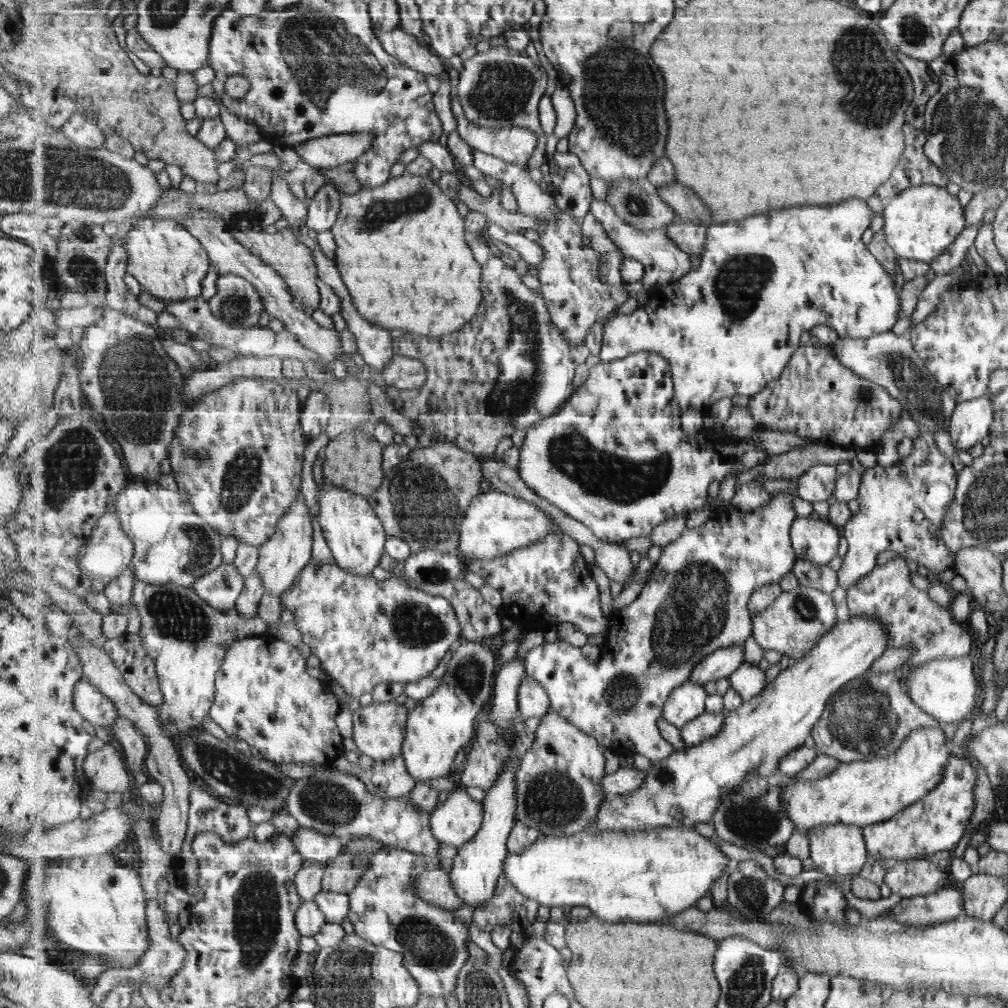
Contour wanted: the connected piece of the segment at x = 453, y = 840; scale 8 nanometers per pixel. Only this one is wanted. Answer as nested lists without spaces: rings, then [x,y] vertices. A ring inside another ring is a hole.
[[[458,789],[448,796],[431,815],[433,836],[449,846],[460,849],[483,828],[485,807],[467,792]]]

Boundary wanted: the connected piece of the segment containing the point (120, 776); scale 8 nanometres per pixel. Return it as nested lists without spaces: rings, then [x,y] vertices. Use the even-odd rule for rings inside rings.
[[[111,746],[91,752],[84,763],[88,787],[103,793],[125,793],[131,788],[131,776],[127,772],[123,754]]]

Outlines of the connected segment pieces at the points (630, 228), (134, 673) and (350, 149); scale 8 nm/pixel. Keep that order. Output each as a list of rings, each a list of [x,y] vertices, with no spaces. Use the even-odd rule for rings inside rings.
[[[593,199],[590,212],[592,212],[597,220],[606,228],[608,235],[617,243],[621,253],[627,258],[633,258],[641,263],[644,270],[643,284],[644,287],[651,290],[660,287],[671,285],[672,282],[679,281],[693,270],[691,266],[691,253],[685,252],[680,245],[676,243],[668,235],[665,228],[657,230],[641,230],[625,221],[622,216],[617,214],[615,207],[607,200]]]
[[[125,633],[119,638],[108,640],[104,649],[123,673],[127,684],[154,707],[162,706],[164,694],[155,659],[144,647],[140,633]]]
[[[353,133],[316,137],[295,146],[302,162],[323,169],[347,165],[363,156],[376,141],[373,133]]]

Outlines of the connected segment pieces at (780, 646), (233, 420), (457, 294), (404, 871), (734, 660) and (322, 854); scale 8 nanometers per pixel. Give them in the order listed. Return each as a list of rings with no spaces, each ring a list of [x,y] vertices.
[[[800,585],[793,590],[783,591],[777,600],[763,612],[753,614],[753,632],[756,642],[763,650],[778,650],[793,661],[810,655],[814,646],[825,632],[837,622],[837,606],[831,593]]]
[[[241,378],[222,386],[219,390],[204,394],[181,415],[180,427],[176,432],[177,438],[169,447],[172,474],[179,490],[184,490],[188,494],[189,502],[196,511],[213,528],[216,528],[222,537],[234,536],[239,543],[246,543],[259,549],[263,543],[267,543],[276,534],[280,520],[287,516],[292,504],[296,503],[300,495],[299,490],[301,490],[301,472],[303,472],[303,462],[305,462],[305,448],[307,448],[309,441],[301,425],[301,405],[303,404],[299,403],[296,389],[291,389],[291,386],[288,385],[283,386],[279,379]]]
[[[404,172],[401,176],[389,179],[387,183],[382,184],[381,186],[378,187],[373,187],[373,188],[363,187],[353,194],[342,193],[339,187],[337,187],[337,191],[340,192],[339,199],[341,203],[341,210],[340,213],[338,214],[338,219],[334,222],[334,225],[331,228],[331,232],[334,235],[334,240],[336,241],[337,244],[337,248],[335,250],[336,264],[341,274],[341,277],[345,282],[345,285],[347,285],[347,288],[351,294],[351,298],[353,298],[353,306],[357,308],[357,312],[359,312],[359,314],[361,314],[361,316],[363,316],[365,320],[371,322],[371,324],[380,326],[383,329],[389,329],[389,330],[401,329],[409,333],[420,333],[421,335],[426,335],[429,337],[443,337],[443,338],[446,338],[447,336],[452,334],[458,334],[461,331],[461,328],[464,328],[465,324],[474,321],[477,314],[477,310],[479,310],[479,306],[481,306],[481,301],[484,301],[483,289],[481,288],[482,286],[481,264],[479,264],[479,261],[476,259],[476,256],[472,251],[472,247],[468,243],[467,232],[466,232],[466,217],[463,217],[461,216],[461,214],[459,214],[459,210],[457,210],[457,202],[449,198],[447,194],[443,194],[443,192],[441,192],[441,188],[439,188],[439,184],[433,182],[433,180],[431,180],[429,176],[422,178],[420,176],[410,175],[409,173]]]
[[[384,845],[384,848],[373,856],[372,864],[370,864],[366,874],[361,877],[360,884],[351,892],[351,894],[349,894],[351,906],[348,919],[354,924],[356,934],[360,937],[363,937],[367,941],[372,941],[373,944],[381,945],[382,947],[404,953],[405,968],[409,969],[409,972],[412,973],[415,980],[420,984],[420,989],[423,994],[447,998],[449,994],[453,991],[455,992],[458,987],[458,976],[460,975],[459,970],[463,968],[463,964],[468,962],[467,958],[469,958],[469,952],[467,952],[467,925],[463,924],[461,921],[457,921],[457,918],[453,915],[453,909],[445,909],[440,906],[433,905],[425,901],[425,898],[417,895],[417,889],[415,889],[415,882],[417,882],[416,876],[423,875],[425,871],[429,871],[428,868],[426,868],[426,862],[422,859],[422,856],[413,852],[409,846],[397,848]]]
[[[732,646],[712,652],[711,655],[696,663],[691,680],[704,685],[717,679],[729,678],[745,660],[743,646]]]
[[[303,827],[292,836],[292,840],[306,862],[322,865],[337,858],[348,847],[345,839],[319,834],[311,828]]]

